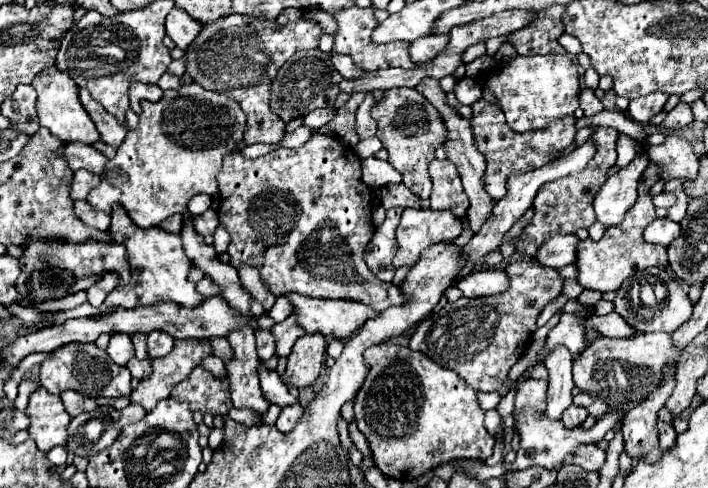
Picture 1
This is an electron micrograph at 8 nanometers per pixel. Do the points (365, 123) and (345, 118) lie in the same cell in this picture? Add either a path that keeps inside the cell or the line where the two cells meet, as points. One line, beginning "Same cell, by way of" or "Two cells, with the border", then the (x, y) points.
Two cells, with the border (361, 139), (356, 128), (356, 110), (358, 110), (358, 106), (366, 98), (367, 93)

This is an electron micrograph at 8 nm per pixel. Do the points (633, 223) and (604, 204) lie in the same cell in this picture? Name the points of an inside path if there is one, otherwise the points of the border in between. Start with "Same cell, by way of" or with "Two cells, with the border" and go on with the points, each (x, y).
Two cells, with the border (607, 227), (617, 226), (622, 223), (626, 214), (636, 203), (638, 197), (637, 189), (640, 182)

